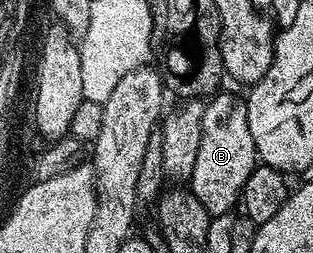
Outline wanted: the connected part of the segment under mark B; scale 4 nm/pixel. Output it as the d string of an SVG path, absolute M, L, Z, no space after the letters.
M218 91L206 103L201 123L199 155L195 157L195 170L191 181L195 198L199 198L201 205L209 211L210 217L233 212L238 207L243 186L259 163L255 138L251 138L251 126L247 122L245 100L225 91Z

